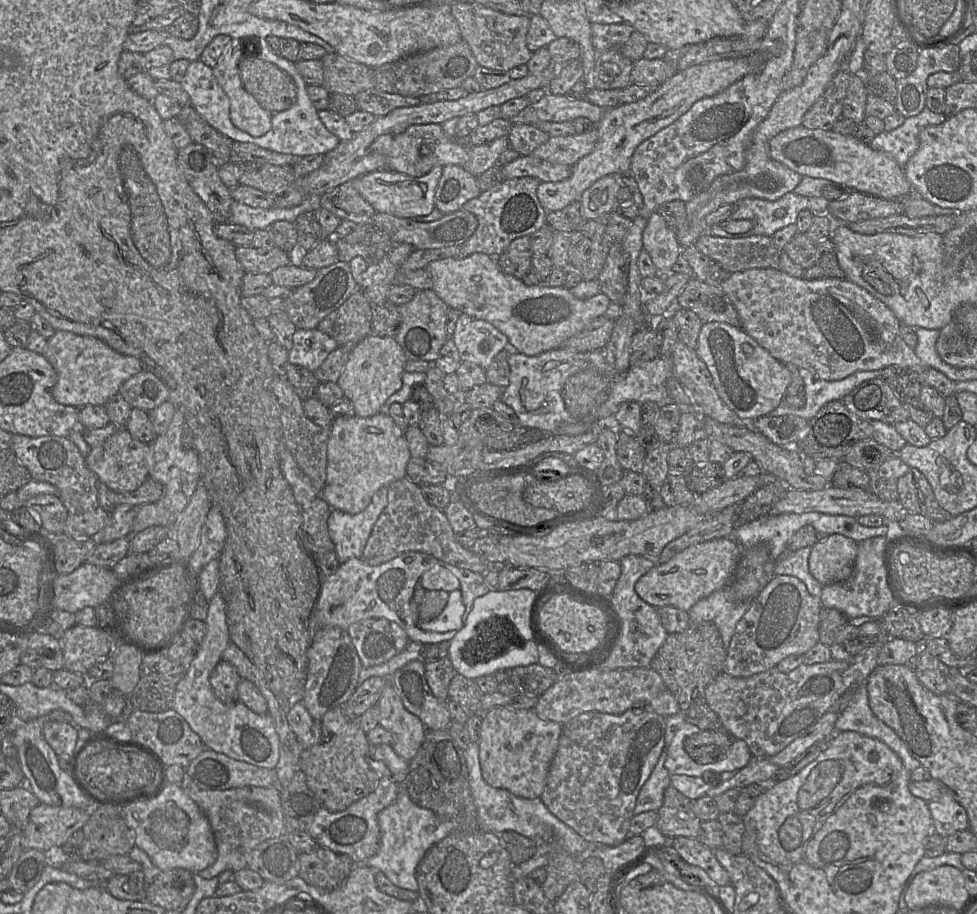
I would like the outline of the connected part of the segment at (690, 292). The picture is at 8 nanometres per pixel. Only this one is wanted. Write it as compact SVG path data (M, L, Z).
M692 277L676 300L675 307L693 311L703 323L720 322L741 328L739 315L720 288Z

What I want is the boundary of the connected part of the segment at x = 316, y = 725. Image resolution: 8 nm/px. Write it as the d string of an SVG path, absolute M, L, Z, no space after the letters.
M302 701L289 705L287 722L303 749L310 748L320 741L321 720L315 720Z

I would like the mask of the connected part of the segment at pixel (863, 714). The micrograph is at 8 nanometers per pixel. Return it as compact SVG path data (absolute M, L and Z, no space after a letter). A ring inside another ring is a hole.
M866 682L852 689L852 699L836 721L835 733L843 731L855 731L880 740L900 758L910 773L921 766L920 762L911 756L900 737L870 709Z

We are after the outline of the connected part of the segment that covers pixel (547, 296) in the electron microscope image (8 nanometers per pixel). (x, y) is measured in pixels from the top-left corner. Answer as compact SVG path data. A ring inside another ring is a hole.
M473 253L465 258L451 257L431 262L424 268L432 279L432 289L448 305L476 319L485 320L507 336L519 353L533 356L560 348L570 337L583 331L593 320L607 311L611 301L602 292L588 299L579 299L563 287L547 285L527 286L522 280L500 271L496 261L484 253Z

